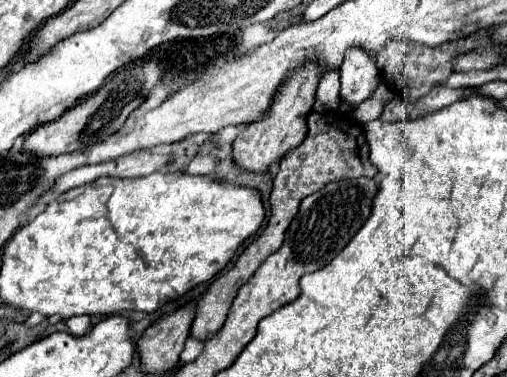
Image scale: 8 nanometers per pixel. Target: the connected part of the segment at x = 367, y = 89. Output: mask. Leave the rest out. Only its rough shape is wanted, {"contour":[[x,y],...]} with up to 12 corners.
{"contour":[[348,49],[340,99],[354,109],[376,91],[372,55]]}

